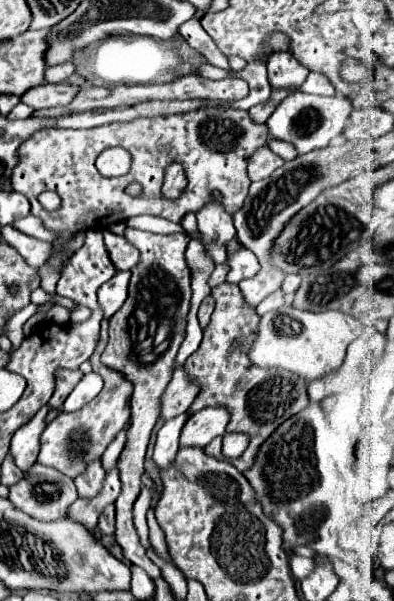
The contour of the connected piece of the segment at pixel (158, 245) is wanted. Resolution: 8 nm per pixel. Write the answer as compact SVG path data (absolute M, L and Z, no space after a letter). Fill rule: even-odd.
M127 229L125 237L141 251L141 263L137 263L131 273L131 281L129 281L129 297L125 301L125 305L109 319L109 343L107 349L101 355L101 363L107 365L113 371L119 371L125 379L129 379L129 383L133 385L133 397L131 397L131 425L127 427L127 441L125 447L117 459L117 469L119 469L119 479L121 479L121 495L115 501L117 507L117 543L123 547L123 555L137 567L145 569L153 579L161 577L161 569L147 557L147 551L143 549L137 529L133 525L133 503L141 491L141 475L143 475L143 459L145 459L145 449L149 443L149 435L153 431L153 427L159 421L161 415L161 395L165 393L171 377L173 377L173 369L175 369L175 357L177 351L185 339L185 325L187 325L187 313L191 307L191 277L189 277L189 267L185 263L185 249L187 243L191 241L187 237L187 233L171 233L171 235L157 235L157 233L149 233L149 231L141 231L141 229Z

